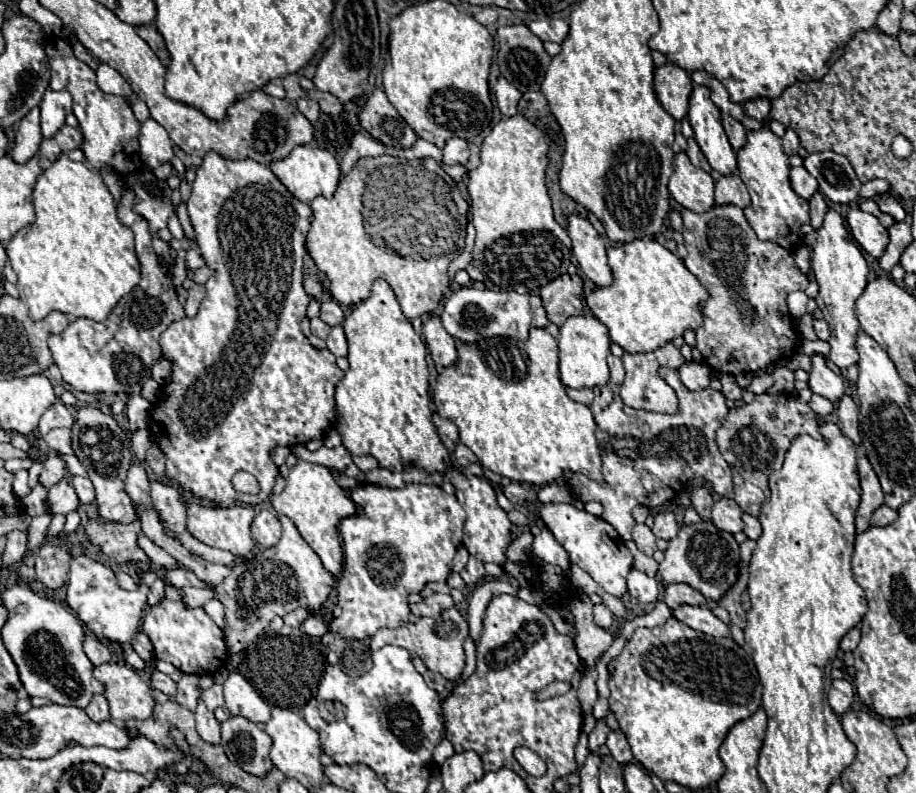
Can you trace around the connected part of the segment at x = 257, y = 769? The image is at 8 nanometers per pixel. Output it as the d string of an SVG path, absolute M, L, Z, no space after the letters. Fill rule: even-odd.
M233 715L221 723L221 747L229 761L247 773L265 775L273 767L273 761L269 759L269 735L261 725L245 717Z

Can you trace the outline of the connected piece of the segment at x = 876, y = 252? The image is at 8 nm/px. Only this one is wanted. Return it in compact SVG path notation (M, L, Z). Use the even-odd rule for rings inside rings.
M851 207L847 213L847 225L853 239L863 247L863 251L867 251L875 259L883 255L889 235L877 217L861 211L859 207Z

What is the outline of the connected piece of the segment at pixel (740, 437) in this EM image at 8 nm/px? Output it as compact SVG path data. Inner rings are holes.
M793 393L755 395L753 403L733 407L727 413L721 427L717 429L717 445L721 449L723 459L729 463L731 471L735 469L743 477L743 481L733 481L735 483L733 499L745 513L757 515L761 503L769 499L767 477L783 465L791 441L799 435L823 439L823 435L819 433L819 417L811 411L807 403L799 401Z

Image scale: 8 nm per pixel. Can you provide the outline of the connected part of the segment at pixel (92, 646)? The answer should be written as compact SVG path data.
M87 635L87 637L85 637L85 641L83 641L83 651L85 651L85 655L89 657L89 661L91 661L93 665L103 665L103 663L111 661L111 653L109 653L107 645L101 643L101 641L99 641L97 637L93 637L93 635Z

